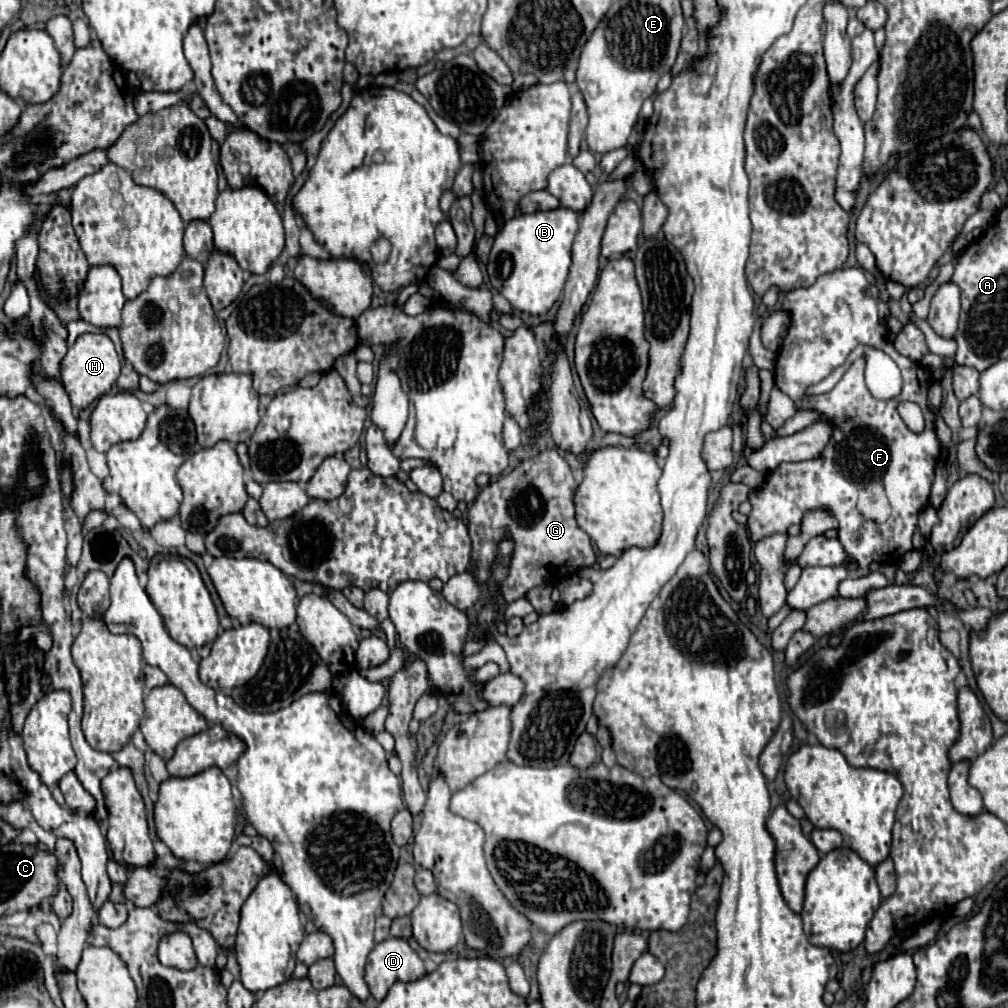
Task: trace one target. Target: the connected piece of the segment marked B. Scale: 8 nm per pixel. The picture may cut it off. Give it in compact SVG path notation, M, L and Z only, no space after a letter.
M555 208L549 212L517 214L503 224L495 236L489 254L489 280L503 294L513 308L527 314L547 314L559 300L565 276L571 266L571 244L579 230L579 214L569 208Z

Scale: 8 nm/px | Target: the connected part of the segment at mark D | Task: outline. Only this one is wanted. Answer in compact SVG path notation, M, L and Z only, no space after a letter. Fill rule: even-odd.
M387 938L373 948L365 968L371 996L381 1002L395 982L415 982L425 976L423 960L401 938Z

